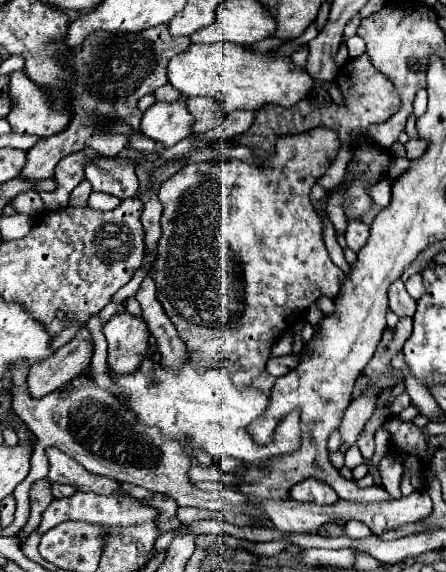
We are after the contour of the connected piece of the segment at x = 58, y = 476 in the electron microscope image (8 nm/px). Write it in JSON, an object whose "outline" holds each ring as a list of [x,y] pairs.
{"outline":[[[52,446],[46,448],[46,456],[50,462],[50,472],[48,472],[50,482],[72,484],[78,490],[90,490],[90,492],[98,492],[98,494],[120,492],[116,480],[88,472],[82,464],[78,464],[76,460],[72,460],[68,454],[60,452],[58,448],[52,448]]]}

